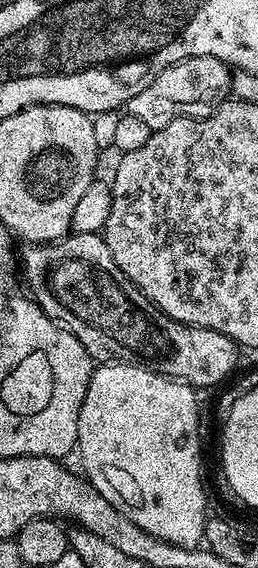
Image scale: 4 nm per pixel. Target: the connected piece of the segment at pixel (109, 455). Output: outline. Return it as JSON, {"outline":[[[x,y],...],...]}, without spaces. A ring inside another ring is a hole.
{"outline":[[[125,360],[97,365],[78,416],[76,437],[78,455],[84,461],[83,473],[91,486],[115,510],[134,520],[142,532],[182,548],[196,548],[204,542],[204,523],[209,513],[204,474],[200,471],[200,406],[196,394],[188,383],[143,364]]]}

